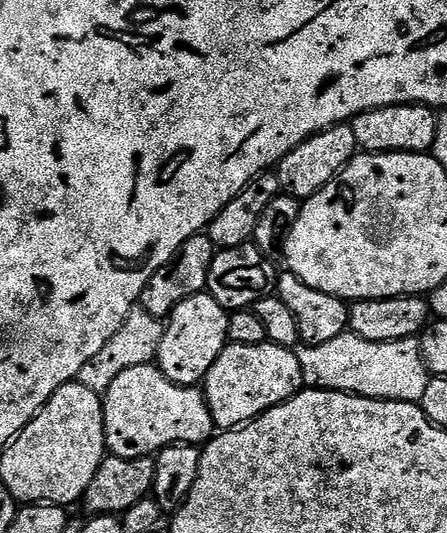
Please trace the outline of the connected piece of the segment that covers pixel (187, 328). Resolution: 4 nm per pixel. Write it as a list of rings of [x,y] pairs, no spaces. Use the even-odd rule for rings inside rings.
[[[207,291],[194,294],[186,302],[180,302],[178,306],[174,306],[172,313],[166,317],[162,346],[158,346],[158,354],[155,359],[162,374],[166,374],[166,378],[170,378],[170,382],[181,384],[187,388],[199,385],[204,381],[208,376],[210,366],[214,366],[214,362],[218,362],[218,354],[222,354],[222,350],[230,342],[228,339],[229,315],[229,309],[221,306],[215,298],[208,295]]]

